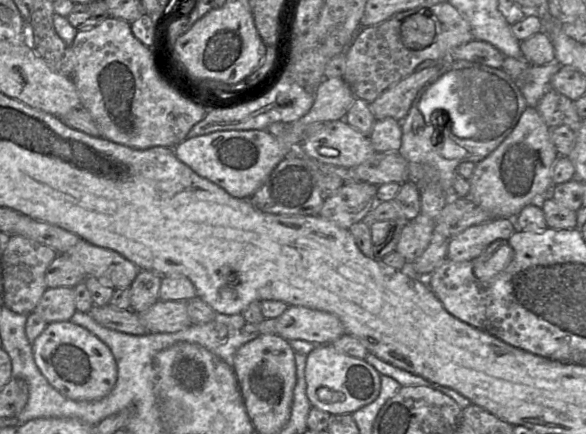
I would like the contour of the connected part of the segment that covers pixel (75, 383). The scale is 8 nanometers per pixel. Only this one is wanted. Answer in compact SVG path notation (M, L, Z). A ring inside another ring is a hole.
M72 321L47 324L31 346L40 372L56 390L71 400L101 399L116 384L117 364L110 348L89 330Z

